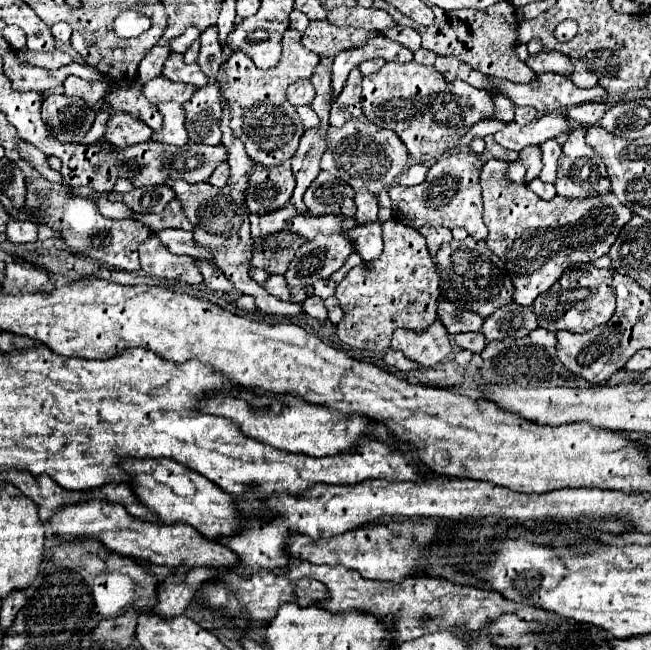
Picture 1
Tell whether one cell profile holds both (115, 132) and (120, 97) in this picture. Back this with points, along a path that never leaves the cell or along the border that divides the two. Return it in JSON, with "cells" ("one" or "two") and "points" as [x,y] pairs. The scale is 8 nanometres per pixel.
{"cells":"two","points":[[111,107],[113,107],[114,109],[130,112],[133,116],[142,118],[154,130],[154,132]]}

